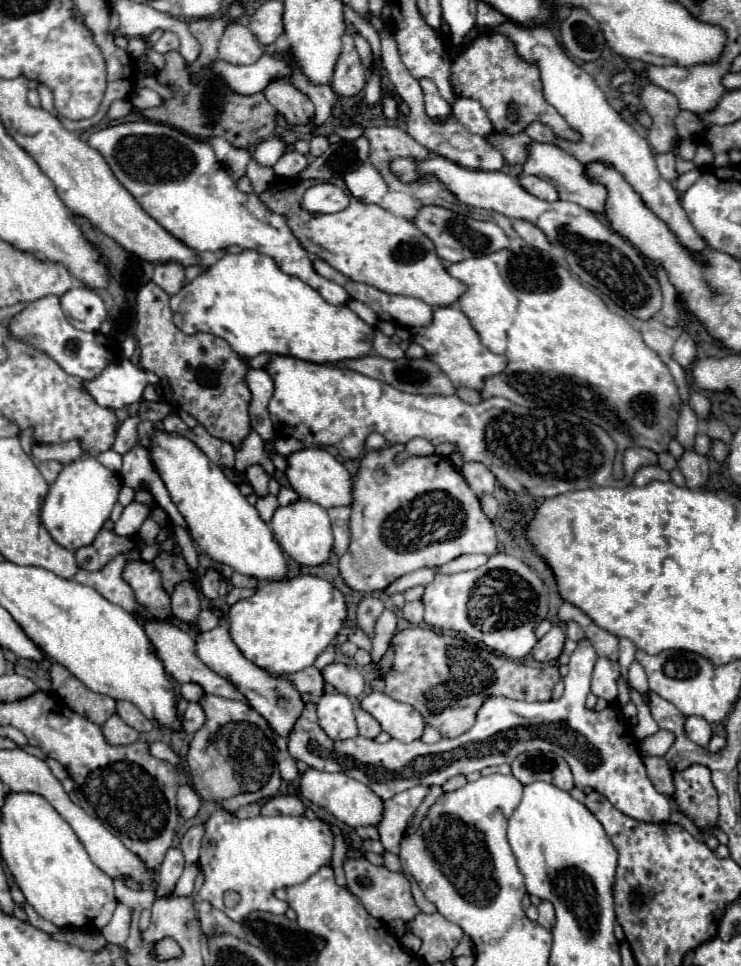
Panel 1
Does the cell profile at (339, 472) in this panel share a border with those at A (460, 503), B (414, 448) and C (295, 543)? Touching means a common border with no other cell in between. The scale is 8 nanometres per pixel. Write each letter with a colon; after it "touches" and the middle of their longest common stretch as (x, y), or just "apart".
A: touches (351, 492)
B: apart
C: touches (313, 501)

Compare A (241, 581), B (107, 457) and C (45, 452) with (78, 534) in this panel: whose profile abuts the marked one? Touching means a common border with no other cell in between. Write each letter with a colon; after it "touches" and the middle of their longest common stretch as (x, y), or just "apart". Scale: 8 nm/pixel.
A: apart
B: touches (106, 466)
C: touches (75, 459)

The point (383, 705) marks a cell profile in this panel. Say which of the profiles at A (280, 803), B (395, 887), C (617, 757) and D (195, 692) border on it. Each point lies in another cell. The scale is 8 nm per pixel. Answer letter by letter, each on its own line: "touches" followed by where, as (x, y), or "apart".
A: apart
B: apart
C: touches (405, 742)
D: apart

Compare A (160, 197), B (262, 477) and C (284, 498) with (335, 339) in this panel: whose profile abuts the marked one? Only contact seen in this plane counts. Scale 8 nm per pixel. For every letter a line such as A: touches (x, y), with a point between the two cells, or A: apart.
A: touches (295, 276)
B: apart
C: apart

